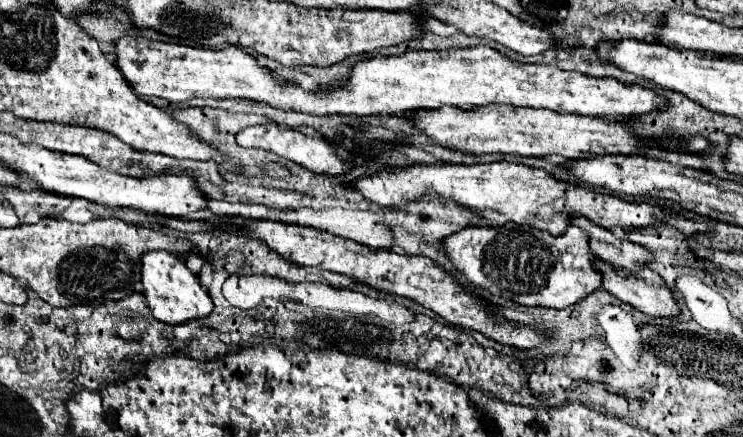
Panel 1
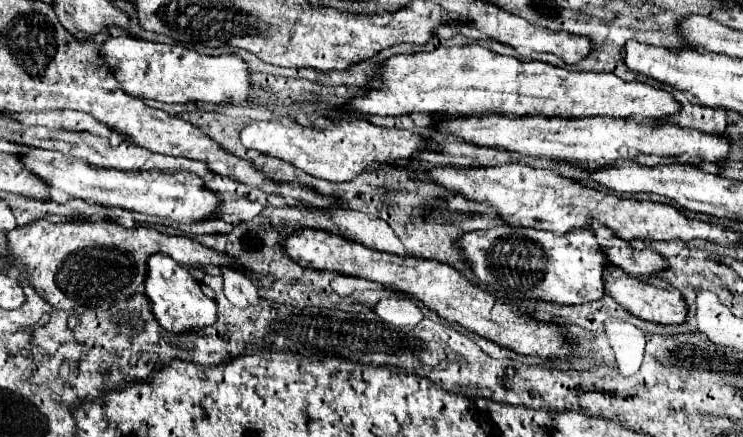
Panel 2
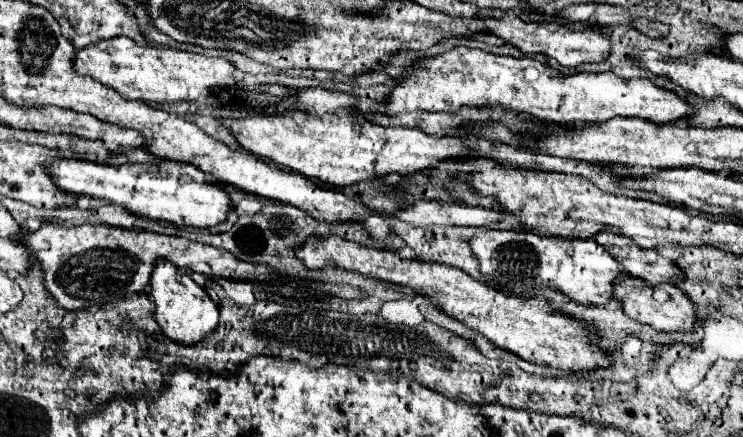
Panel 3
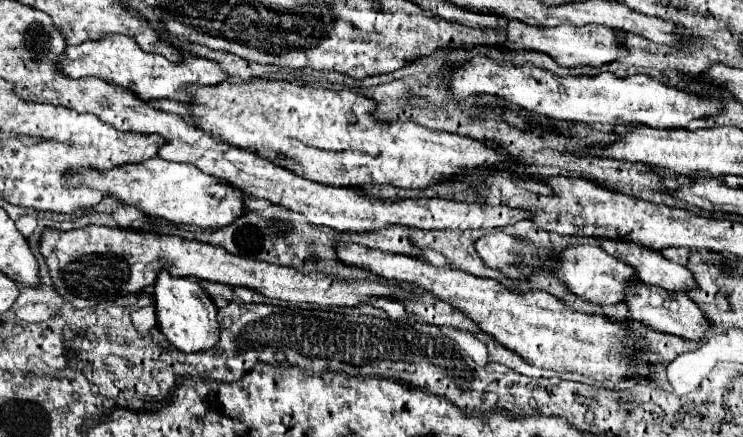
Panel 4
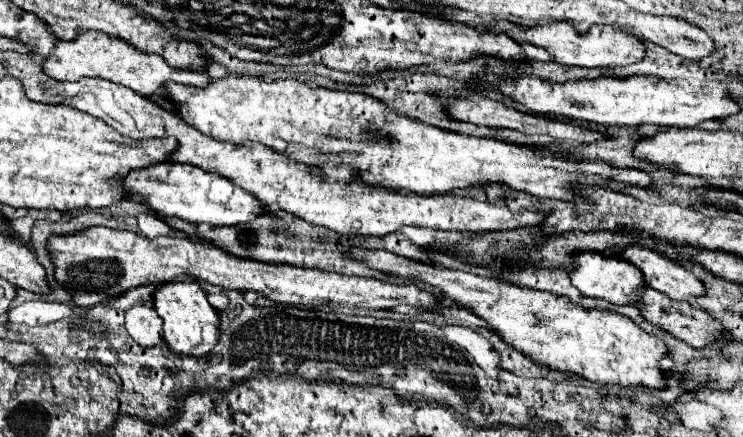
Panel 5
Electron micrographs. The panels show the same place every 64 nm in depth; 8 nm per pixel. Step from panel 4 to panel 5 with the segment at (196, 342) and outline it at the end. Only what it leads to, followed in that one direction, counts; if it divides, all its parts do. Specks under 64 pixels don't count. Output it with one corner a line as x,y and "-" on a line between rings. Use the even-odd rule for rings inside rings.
166,282
156,288
154,308
164,320
164,340
172,352
184,356
206,356
220,336
220,322
216,308
206,300
198,282

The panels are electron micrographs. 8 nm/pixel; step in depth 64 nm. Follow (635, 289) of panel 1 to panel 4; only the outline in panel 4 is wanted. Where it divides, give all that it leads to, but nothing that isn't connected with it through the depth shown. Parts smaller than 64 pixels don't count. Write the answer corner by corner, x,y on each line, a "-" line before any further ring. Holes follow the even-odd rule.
636,282
628,288
628,296
624,302
634,320
638,320
658,332
668,332
668,334
676,334
682,338
690,338
690,340
700,340
708,328
706,316
700,312
696,302
690,300
684,292
669,292
661,287

